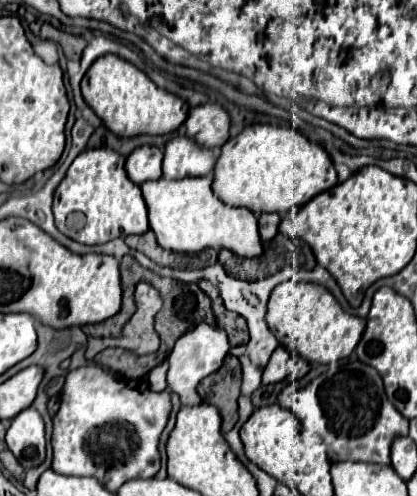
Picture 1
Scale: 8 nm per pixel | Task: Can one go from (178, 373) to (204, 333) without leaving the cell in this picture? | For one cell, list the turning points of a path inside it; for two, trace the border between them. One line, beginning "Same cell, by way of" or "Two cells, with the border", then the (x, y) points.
Same cell, by way of (201, 357)

